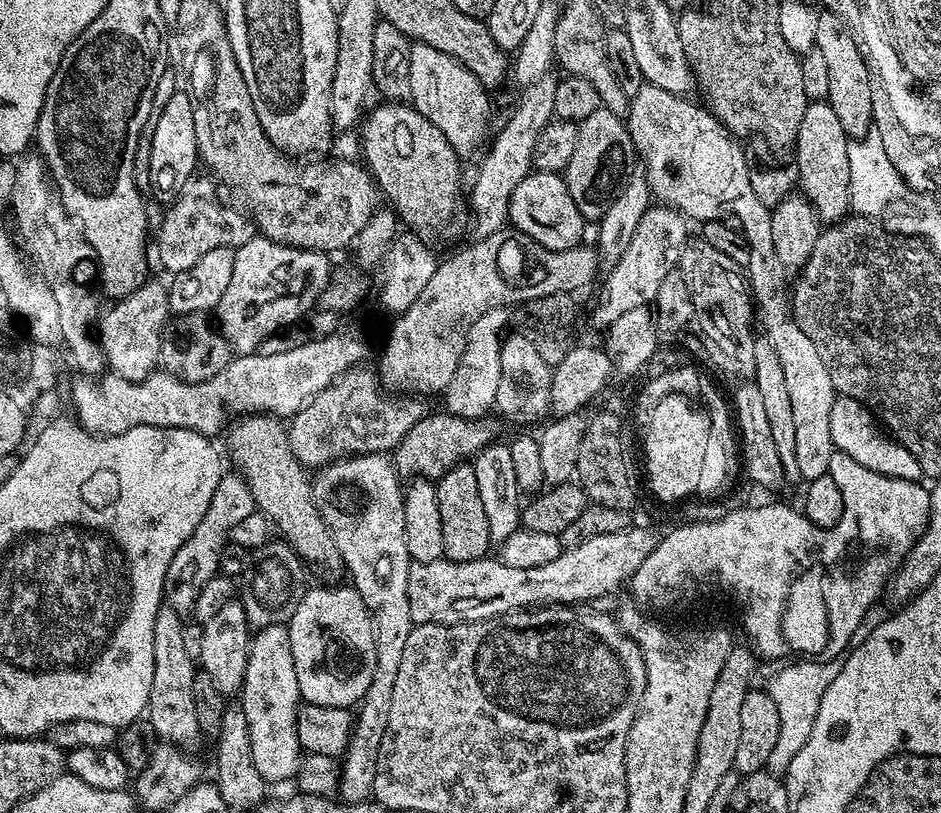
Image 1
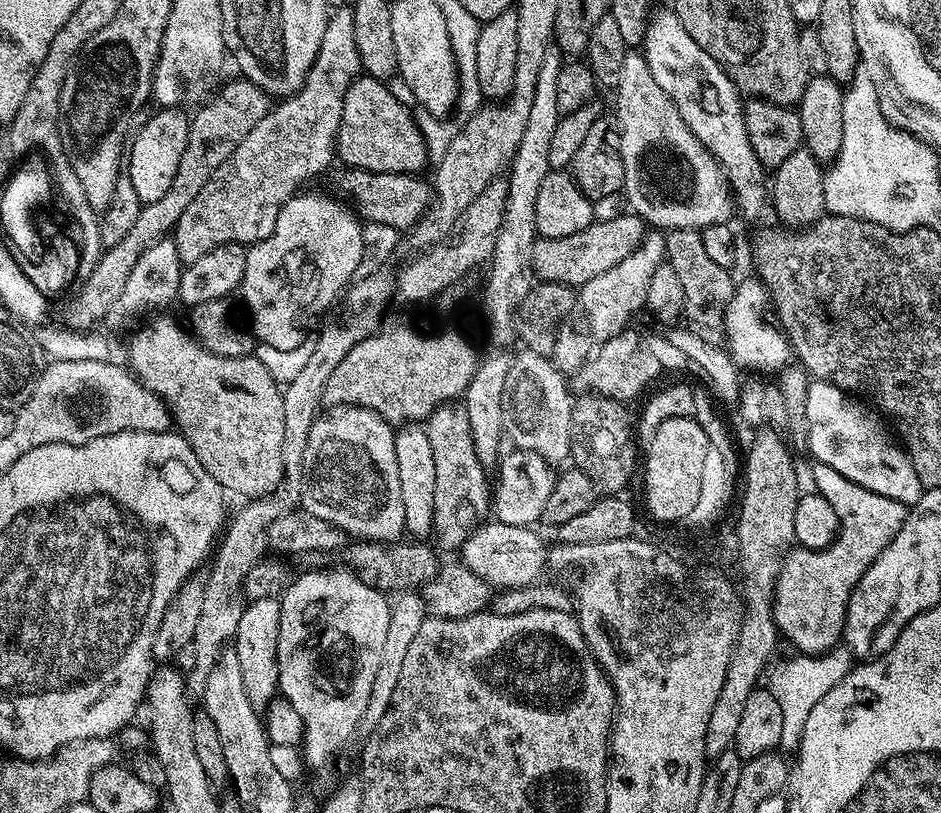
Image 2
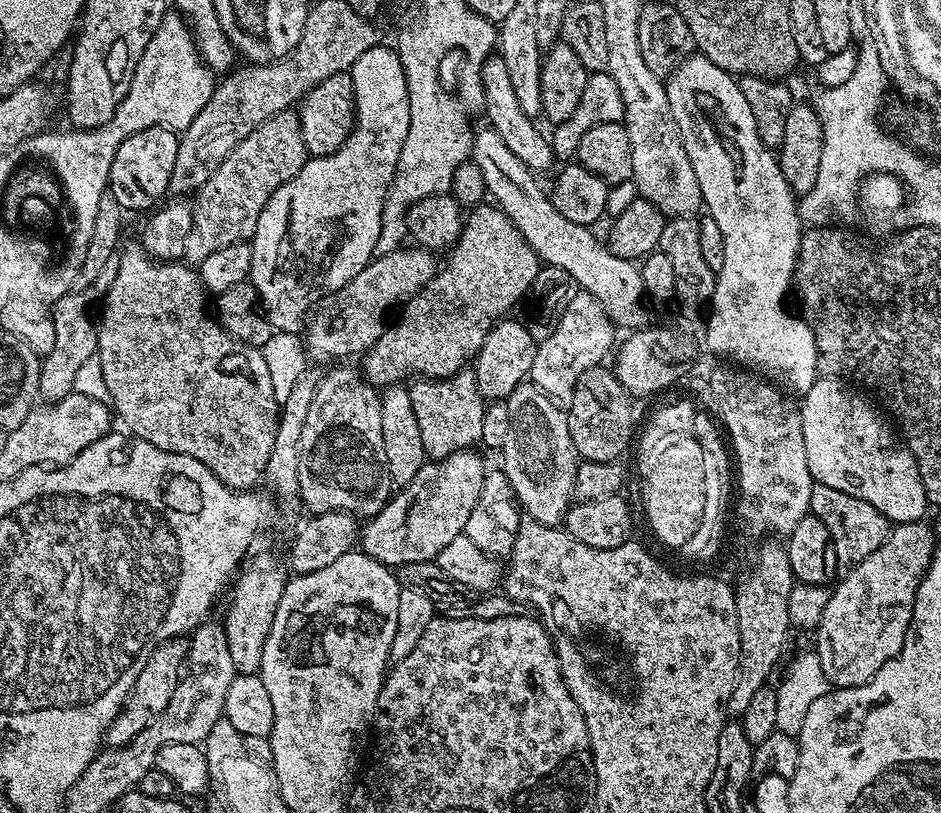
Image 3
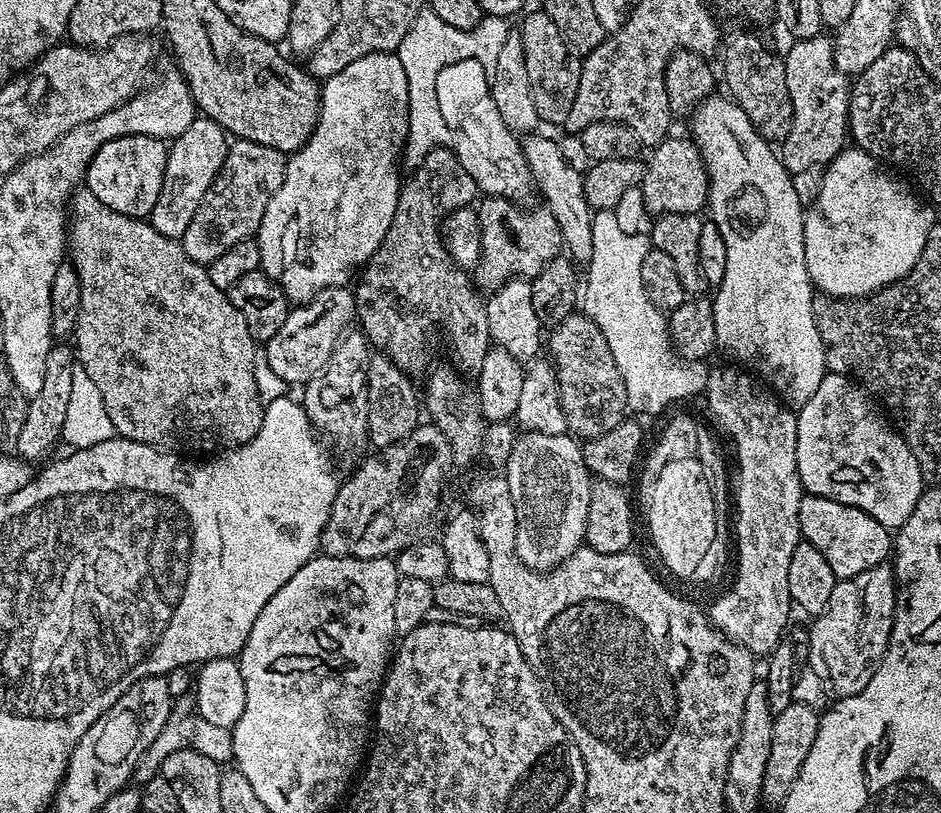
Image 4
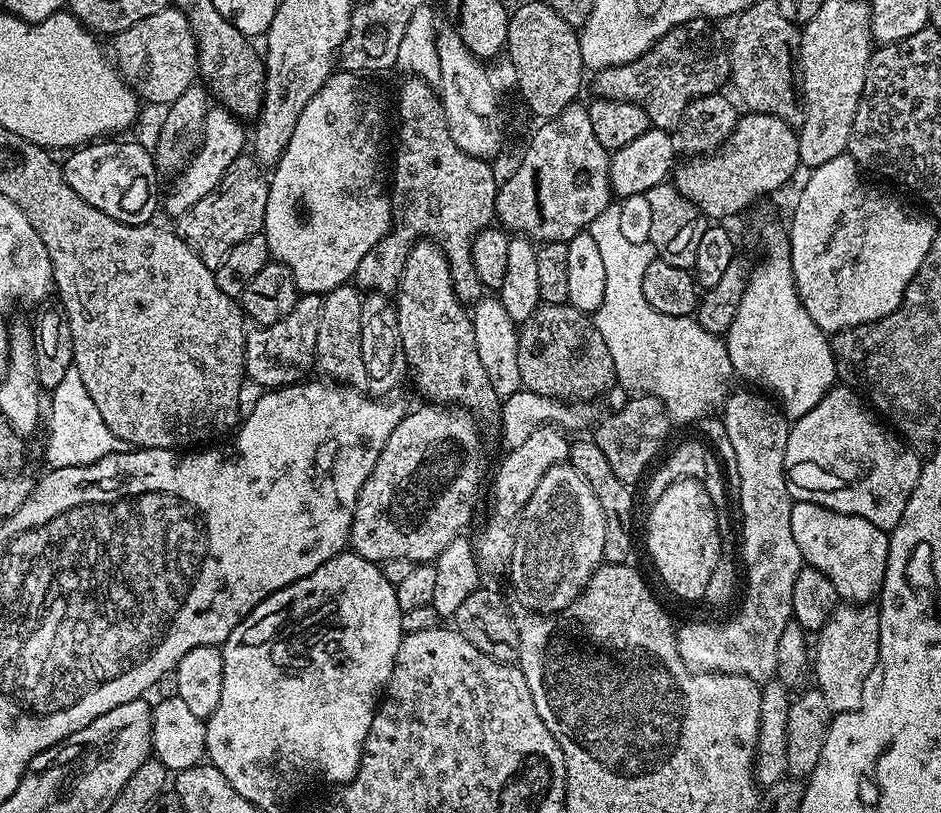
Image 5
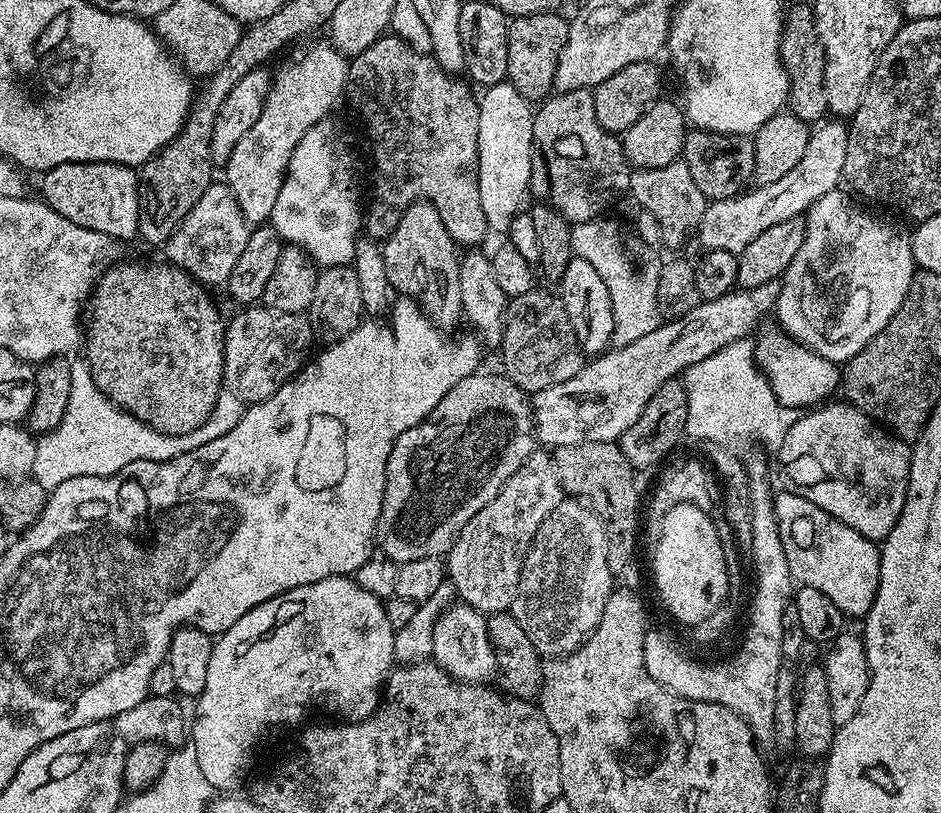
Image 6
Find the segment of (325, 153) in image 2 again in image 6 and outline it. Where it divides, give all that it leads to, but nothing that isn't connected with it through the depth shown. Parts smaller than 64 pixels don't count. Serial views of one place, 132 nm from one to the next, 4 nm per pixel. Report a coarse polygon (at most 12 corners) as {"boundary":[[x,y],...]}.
{"boundary":[[227,183],[194,202],[162,251],[224,286],[250,226]]}

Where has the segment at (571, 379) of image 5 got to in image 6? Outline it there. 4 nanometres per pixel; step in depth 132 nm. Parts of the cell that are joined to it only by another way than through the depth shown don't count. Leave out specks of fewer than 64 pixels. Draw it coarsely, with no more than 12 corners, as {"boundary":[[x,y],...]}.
{"boundary":[[559,295],[507,301],[508,379],[529,394],[586,363]]}

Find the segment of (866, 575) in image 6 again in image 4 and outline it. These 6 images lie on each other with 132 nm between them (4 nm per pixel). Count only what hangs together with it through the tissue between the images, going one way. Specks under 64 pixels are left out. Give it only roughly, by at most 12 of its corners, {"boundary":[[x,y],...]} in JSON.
{"boundary":[[805,494],[801,537],[837,580],[885,563],[893,533],[873,516]]}

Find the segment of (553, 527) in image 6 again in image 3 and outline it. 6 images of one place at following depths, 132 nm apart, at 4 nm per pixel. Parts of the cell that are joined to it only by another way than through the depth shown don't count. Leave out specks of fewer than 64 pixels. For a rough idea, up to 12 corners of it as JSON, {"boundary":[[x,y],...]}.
{"boundary":[[531,382],[506,405],[503,472],[527,519],[559,525],[578,463],[567,411]]}

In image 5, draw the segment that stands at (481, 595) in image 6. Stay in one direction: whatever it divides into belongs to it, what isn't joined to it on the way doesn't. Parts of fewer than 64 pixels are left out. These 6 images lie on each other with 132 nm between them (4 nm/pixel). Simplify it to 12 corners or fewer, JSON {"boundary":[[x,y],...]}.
{"boundary":[[561,429],[509,448],[474,536],[481,573],[509,567],[516,526],[542,474],[568,459]]}

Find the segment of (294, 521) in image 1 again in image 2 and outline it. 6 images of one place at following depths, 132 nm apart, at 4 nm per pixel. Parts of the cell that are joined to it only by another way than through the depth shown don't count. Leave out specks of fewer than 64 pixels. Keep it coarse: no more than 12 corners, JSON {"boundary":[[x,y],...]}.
{"boundary":[[153,315],[127,367],[214,482],[284,480],[281,385]]}

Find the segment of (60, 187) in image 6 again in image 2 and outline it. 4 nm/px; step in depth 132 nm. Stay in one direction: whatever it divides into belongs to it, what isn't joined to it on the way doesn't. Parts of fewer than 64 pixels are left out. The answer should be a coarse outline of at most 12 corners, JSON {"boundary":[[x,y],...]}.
{"boundary":[[160,108],[131,137],[126,171],[158,202],[186,150],[190,116]]}

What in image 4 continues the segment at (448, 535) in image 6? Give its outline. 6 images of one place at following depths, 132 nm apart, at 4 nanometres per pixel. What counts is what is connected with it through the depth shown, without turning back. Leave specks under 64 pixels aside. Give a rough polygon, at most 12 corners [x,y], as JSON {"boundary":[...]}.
{"boundary":[[431,422],[341,483],[320,535],[338,558],[429,539],[454,449]]}

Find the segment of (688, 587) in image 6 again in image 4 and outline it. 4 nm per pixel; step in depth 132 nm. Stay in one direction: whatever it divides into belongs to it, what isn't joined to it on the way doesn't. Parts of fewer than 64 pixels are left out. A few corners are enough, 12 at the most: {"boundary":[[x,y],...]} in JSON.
{"boundary":[[696,457],[663,467],[648,496],[660,560],[692,578],[715,538]]}

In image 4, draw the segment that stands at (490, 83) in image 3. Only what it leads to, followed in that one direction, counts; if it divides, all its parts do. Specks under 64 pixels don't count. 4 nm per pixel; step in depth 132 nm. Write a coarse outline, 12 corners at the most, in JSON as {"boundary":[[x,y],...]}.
{"boundary":[[550,137],[522,140],[528,175],[567,255],[594,254],[594,209],[581,169]]}

